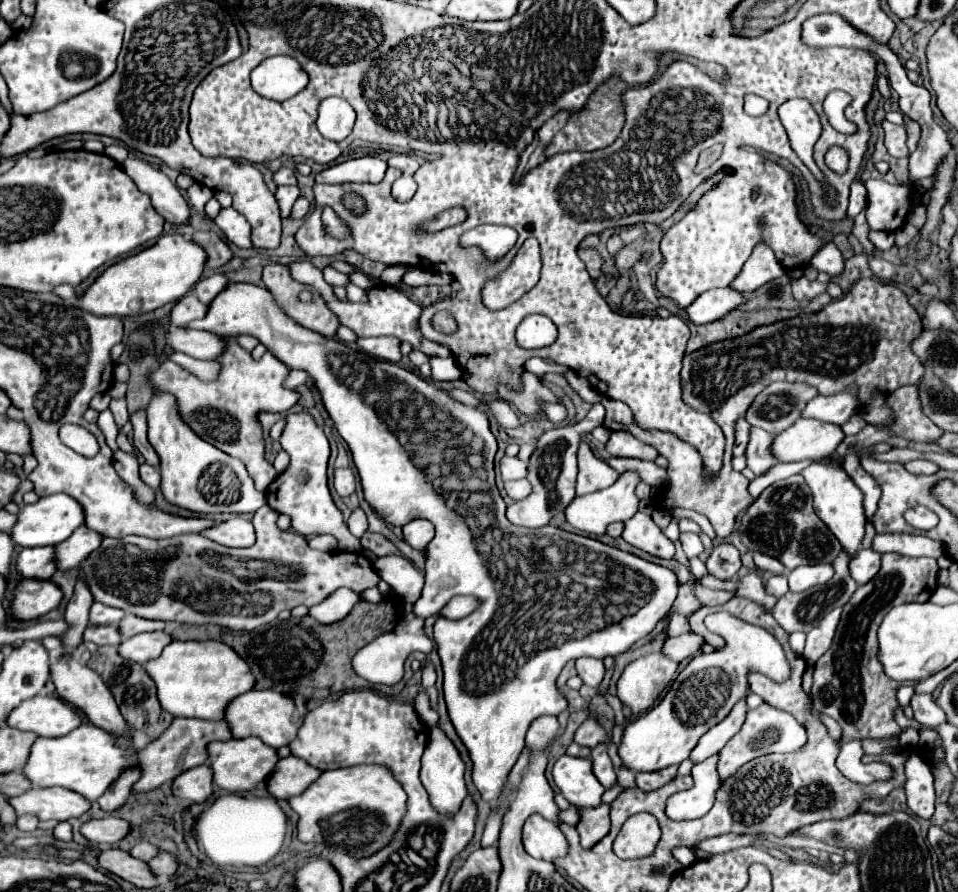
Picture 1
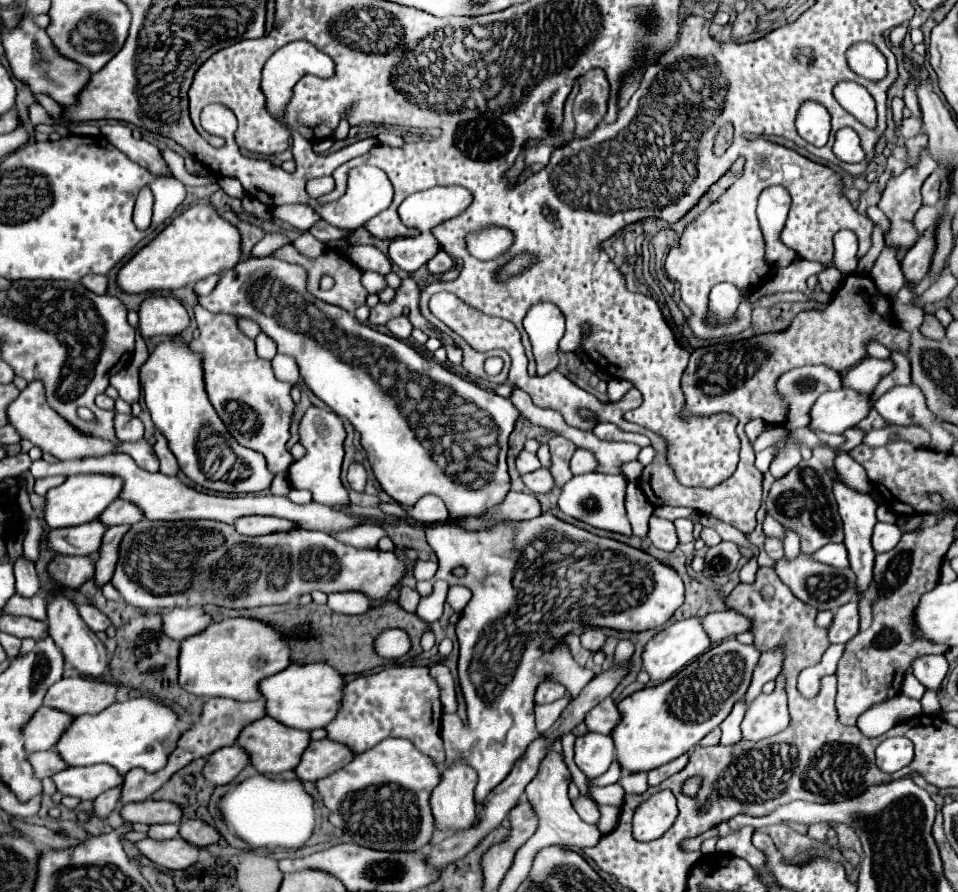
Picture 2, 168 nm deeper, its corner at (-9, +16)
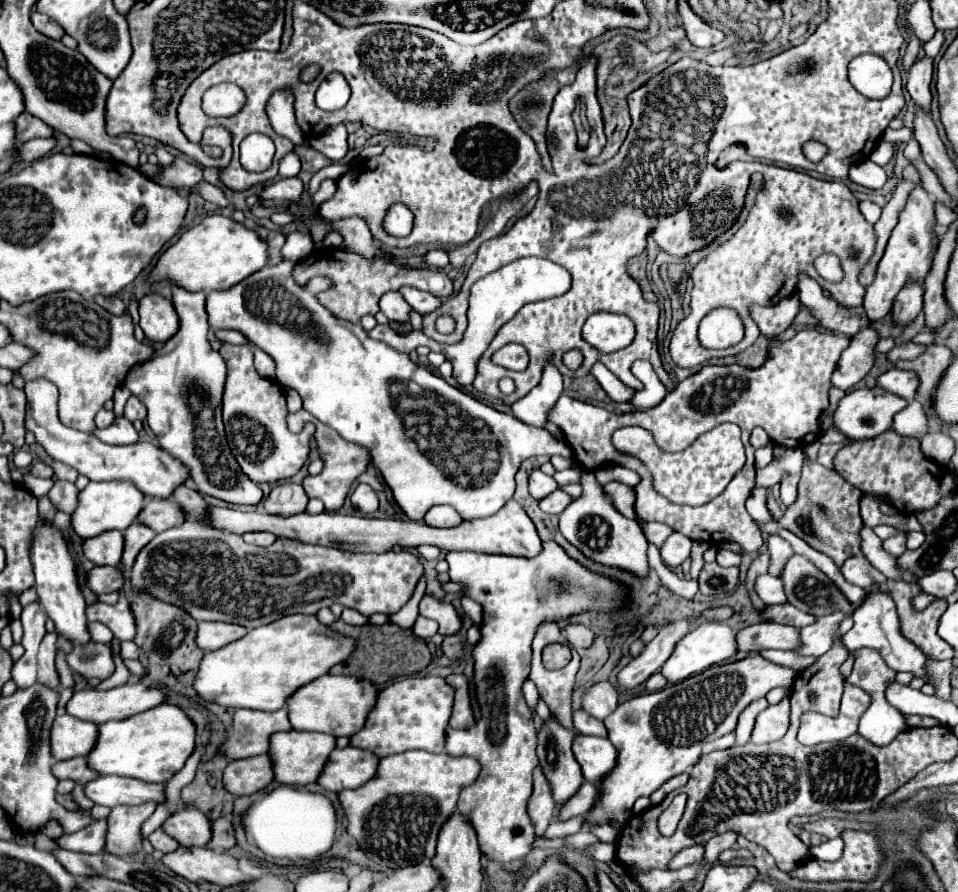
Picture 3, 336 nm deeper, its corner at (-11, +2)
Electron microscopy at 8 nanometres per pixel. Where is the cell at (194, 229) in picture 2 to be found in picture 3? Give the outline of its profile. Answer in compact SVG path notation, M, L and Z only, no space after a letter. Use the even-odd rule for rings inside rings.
M212 214L186 230L174 246L162 252L156 268L152 270L152 280L168 280L190 292L228 290L250 274L262 270L268 264L268 258L268 242L254 230L248 230L232 218Z

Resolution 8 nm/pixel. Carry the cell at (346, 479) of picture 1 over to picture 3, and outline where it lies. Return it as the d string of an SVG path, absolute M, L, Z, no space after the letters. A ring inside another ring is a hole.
M358 484L358 488L352 492L352 504L362 514L372 514L378 510L378 496L368 484Z

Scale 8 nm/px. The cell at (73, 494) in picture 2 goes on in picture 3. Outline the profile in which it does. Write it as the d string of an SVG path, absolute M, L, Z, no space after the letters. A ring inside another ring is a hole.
M90 482L80 492L80 504L72 514L72 528L82 538L98 536L106 530L126 530L142 510L144 494L132 482Z

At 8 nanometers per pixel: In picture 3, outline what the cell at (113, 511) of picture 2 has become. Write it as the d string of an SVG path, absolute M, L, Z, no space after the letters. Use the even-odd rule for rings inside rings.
M152 498L152 500L144 502L144 508L138 514L138 520L160 534L162 530L180 526L186 520L186 516L184 516L182 506L178 506L178 502L174 502L170 498L168 500Z

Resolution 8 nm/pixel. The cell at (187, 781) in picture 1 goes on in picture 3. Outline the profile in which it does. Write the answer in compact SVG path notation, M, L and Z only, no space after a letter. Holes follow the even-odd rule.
M270 754L252 756L244 760L232 760L224 770L224 786L236 796L264 790L270 782L274 782Z

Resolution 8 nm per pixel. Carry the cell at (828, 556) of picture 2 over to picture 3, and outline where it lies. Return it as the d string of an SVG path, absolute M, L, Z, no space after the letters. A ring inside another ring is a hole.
M864 554L848 558L840 570L842 570L842 574L846 576L848 582L852 582L856 586L862 586L862 588L870 588L876 582L880 582L880 584L886 584L888 582L888 578L882 572L878 572L868 562L868 558Z

